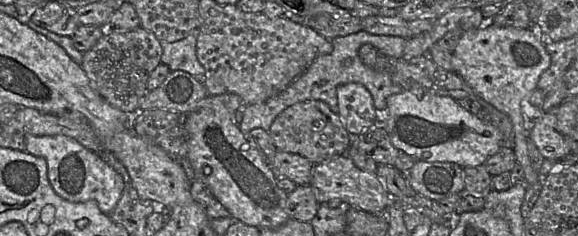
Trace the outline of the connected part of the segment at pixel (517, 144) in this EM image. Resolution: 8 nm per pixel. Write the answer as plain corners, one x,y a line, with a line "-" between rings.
492,24
464,32
452,53
454,72
486,102
511,120
514,130
513,149
516,162
522,166
524,182
530,185
541,184
541,187
543,176
534,170
527,150
530,122
523,115
522,102
529,100
538,88
539,78
550,63
550,55
542,39
536,37
529,28
497,27

